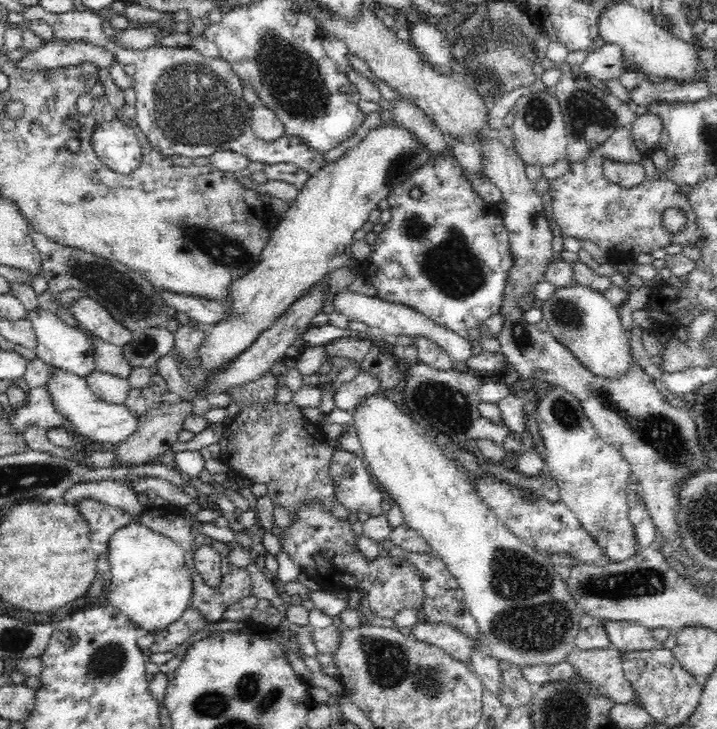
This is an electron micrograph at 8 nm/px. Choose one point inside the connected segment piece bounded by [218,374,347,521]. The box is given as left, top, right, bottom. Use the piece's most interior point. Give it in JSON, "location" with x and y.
{"location":[273,444]}

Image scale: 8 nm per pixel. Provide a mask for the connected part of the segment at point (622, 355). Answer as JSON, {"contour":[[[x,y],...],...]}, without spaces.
{"contour":[[[582,285],[564,286],[556,288],[551,298],[548,298],[541,307],[543,320],[548,324],[548,331],[552,336],[568,347],[568,350],[584,365],[586,369],[594,372],[594,375],[605,376],[605,378],[616,378],[622,372],[628,370],[631,364],[632,354],[630,353],[630,343],[628,331],[620,323],[619,310],[606,296],[602,295],[590,287]]]}

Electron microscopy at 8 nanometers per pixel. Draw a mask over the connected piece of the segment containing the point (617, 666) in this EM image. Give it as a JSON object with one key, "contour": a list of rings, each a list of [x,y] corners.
{"contour":[[[575,647],[570,654],[566,654],[566,660],[576,667],[584,680],[596,687],[597,694],[610,698],[614,704],[641,707],[630,681],[626,680],[622,668],[623,657],[615,647],[594,650]]]}

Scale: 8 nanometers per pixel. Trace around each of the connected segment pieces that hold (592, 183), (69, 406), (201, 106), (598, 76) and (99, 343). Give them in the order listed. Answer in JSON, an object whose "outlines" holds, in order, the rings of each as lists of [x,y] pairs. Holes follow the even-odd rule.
{"outlines":[[[[631,125],[616,128],[606,142],[588,151],[584,158],[570,161],[569,170],[549,184],[553,220],[562,229],[562,235],[592,241],[606,251],[609,261],[616,258],[628,264],[639,254],[652,254],[673,244],[682,247],[698,244],[696,216],[688,197],[680,193],[681,186],[672,182],[665,171],[656,169],[650,157],[652,151],[640,152],[634,141]],[[604,159],[642,165],[644,182],[632,188],[610,182],[603,171]],[[670,209],[678,209],[685,218],[678,232],[670,232],[662,223],[666,210]]],[[[56,370],[54,378],[46,384],[46,392],[50,396],[51,404],[55,412],[60,412],[66,420],[70,420],[76,431],[95,442],[110,442],[117,446],[124,442],[128,436],[132,436],[138,428],[139,419],[124,404],[110,404],[100,400],[88,384],[85,378],[80,378],[69,371]]],[[[155,44],[154,47],[148,47],[148,50],[138,50],[138,66],[133,81],[138,96],[135,106],[136,122],[147,136],[152,148],[160,154],[194,159],[225,150],[241,154],[247,160],[264,164],[294,163],[311,175],[327,165],[324,153],[313,152],[286,132],[279,139],[270,142],[256,137],[252,129],[251,107],[242,97],[241,77],[234,72],[230,62],[226,62],[222,57],[206,57],[194,47],[168,48]]],[[[604,43],[588,53],[581,64],[582,75],[599,85],[601,80],[618,78],[627,71],[623,58],[623,49],[617,44]]],[[[90,333],[90,335],[92,335],[92,341],[94,341],[94,363],[96,363],[96,371],[128,379],[132,367],[130,367],[127,359],[124,358],[121,347],[116,346],[115,344],[110,344],[109,342],[104,342],[101,338],[98,338],[92,333]]]]}

